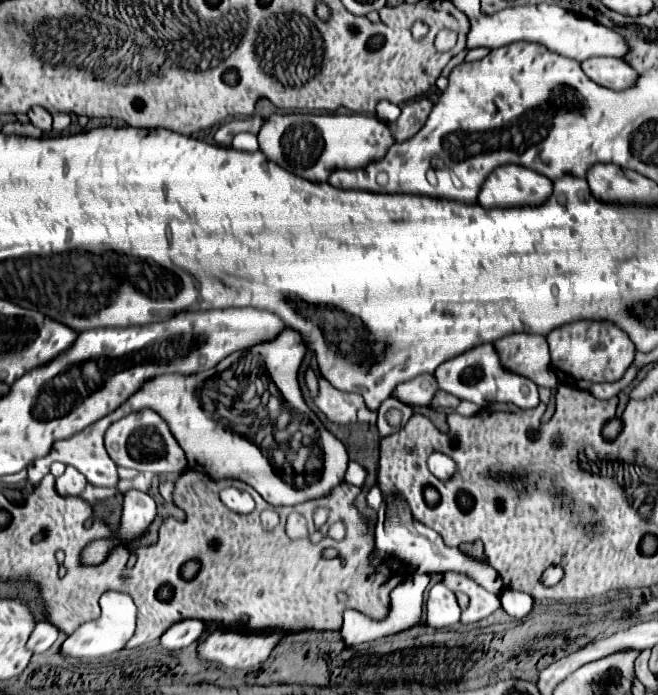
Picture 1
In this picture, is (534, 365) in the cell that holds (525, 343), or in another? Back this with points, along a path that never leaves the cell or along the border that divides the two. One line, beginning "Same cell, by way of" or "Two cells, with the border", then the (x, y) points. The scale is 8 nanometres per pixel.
Same cell, by way of (529, 354)

